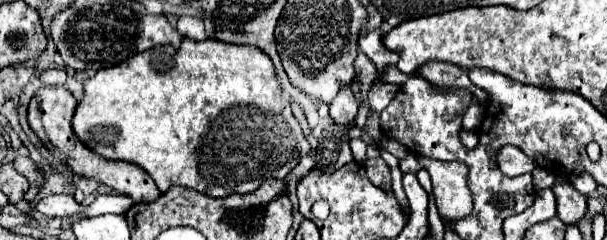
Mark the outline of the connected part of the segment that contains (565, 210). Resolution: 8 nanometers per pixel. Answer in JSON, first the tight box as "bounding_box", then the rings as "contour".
{"bounding_box":[552,176,586,224],"contour":[[[558,176],[552,192],[556,194],[556,216],[564,224],[574,224],[586,214],[586,196],[582,196],[572,184],[568,176]]]}

